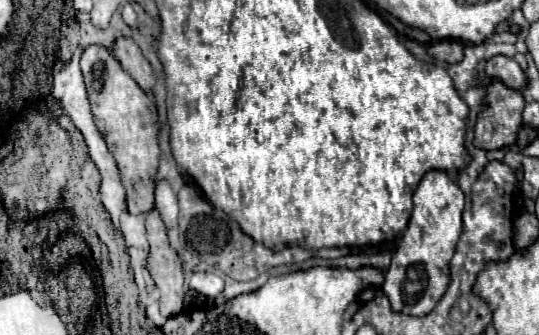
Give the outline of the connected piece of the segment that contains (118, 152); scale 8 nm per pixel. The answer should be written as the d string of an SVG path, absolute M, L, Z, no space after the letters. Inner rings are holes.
M88 46L80 60L86 90L98 130L106 138L110 152L126 186L126 200L130 214L148 212L154 206L154 182L160 158L158 146L158 112L154 100L126 74L120 62L104 46Z

